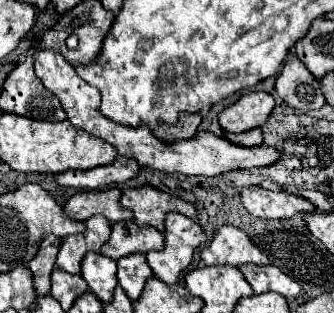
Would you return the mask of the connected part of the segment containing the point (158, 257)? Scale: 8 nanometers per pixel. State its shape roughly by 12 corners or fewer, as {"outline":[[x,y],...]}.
{"outline":[[168,213],[164,249],[146,257],[154,275],[178,283],[206,233],[192,219]]}

